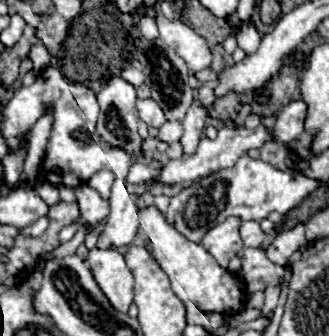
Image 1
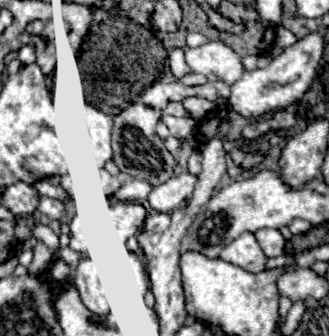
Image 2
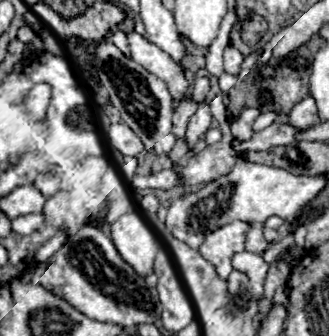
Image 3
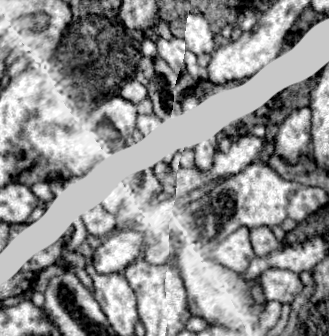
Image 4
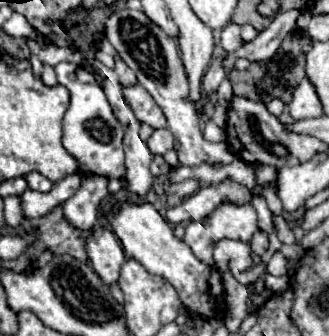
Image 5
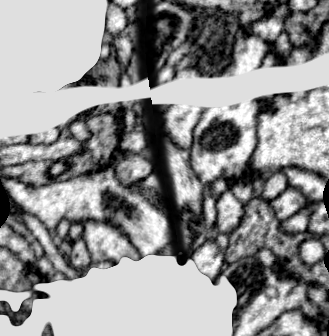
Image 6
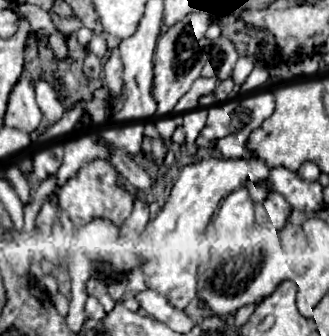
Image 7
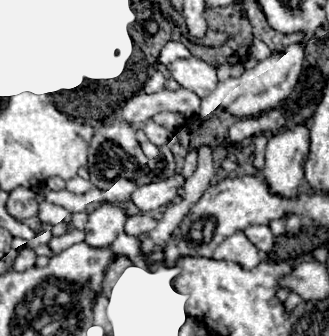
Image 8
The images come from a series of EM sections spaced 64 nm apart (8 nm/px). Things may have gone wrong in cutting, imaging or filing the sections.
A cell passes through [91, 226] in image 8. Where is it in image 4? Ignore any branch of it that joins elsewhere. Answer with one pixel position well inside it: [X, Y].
[123, 247]

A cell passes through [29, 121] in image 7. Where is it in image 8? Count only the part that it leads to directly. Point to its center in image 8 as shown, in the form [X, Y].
[287, 151]

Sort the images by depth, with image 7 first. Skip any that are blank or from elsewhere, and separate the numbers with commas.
7, 5, 6, 3, 1, 4, 2, 8

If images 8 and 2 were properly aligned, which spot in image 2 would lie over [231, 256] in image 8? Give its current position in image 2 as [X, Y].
[236, 261]

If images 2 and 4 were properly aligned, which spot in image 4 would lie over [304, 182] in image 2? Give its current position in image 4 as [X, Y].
[287, 177]

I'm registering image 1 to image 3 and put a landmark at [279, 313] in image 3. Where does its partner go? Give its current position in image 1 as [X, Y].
[274, 309]

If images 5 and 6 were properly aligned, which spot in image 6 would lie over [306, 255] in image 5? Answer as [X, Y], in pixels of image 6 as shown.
[31, 272]

